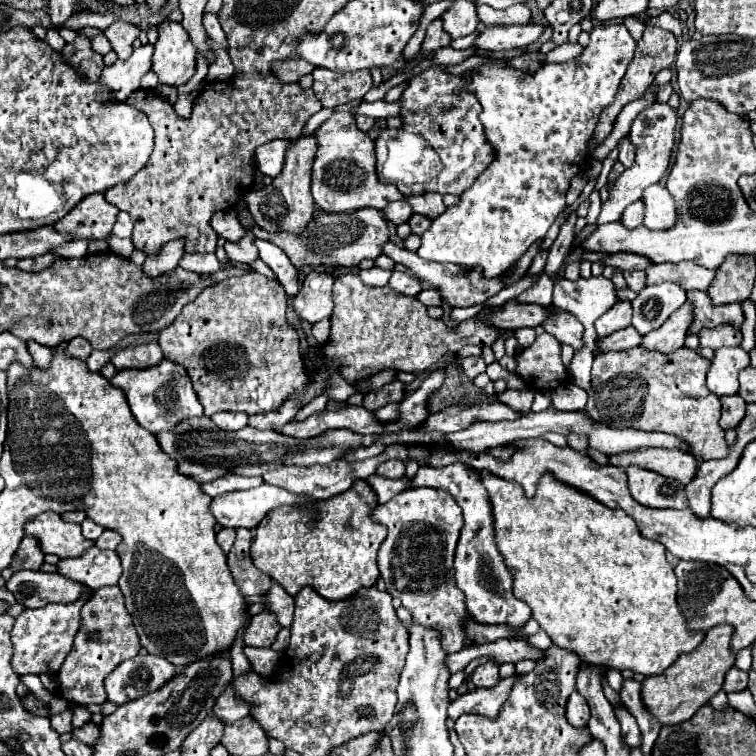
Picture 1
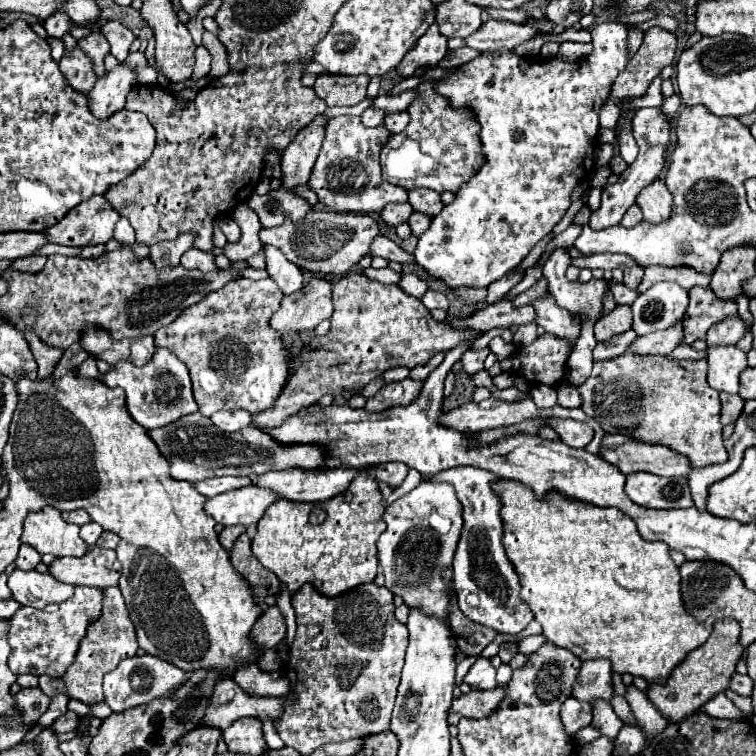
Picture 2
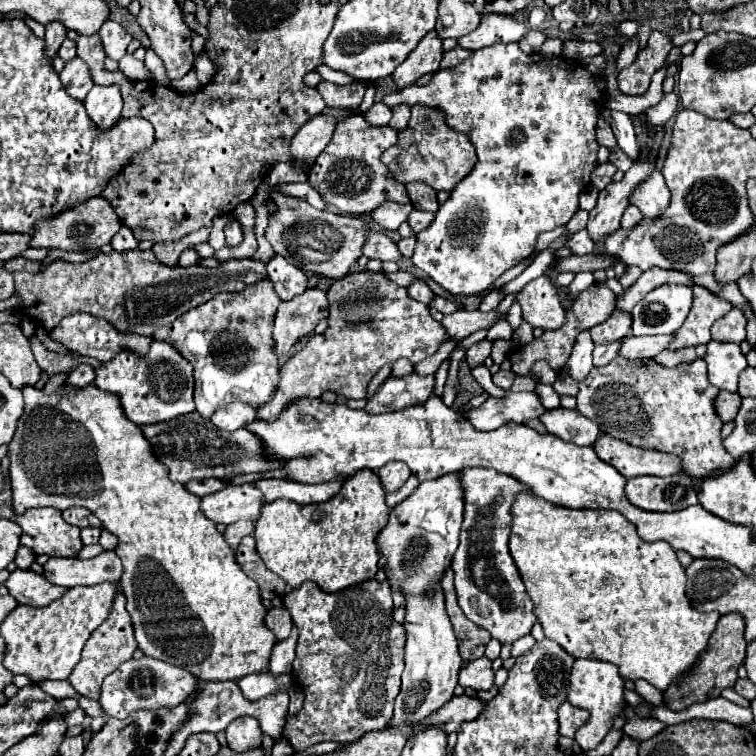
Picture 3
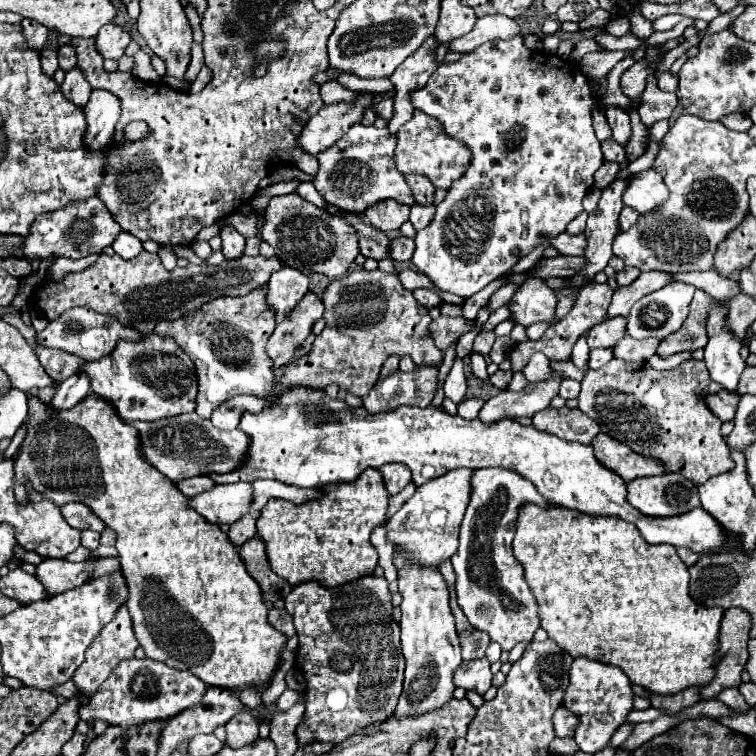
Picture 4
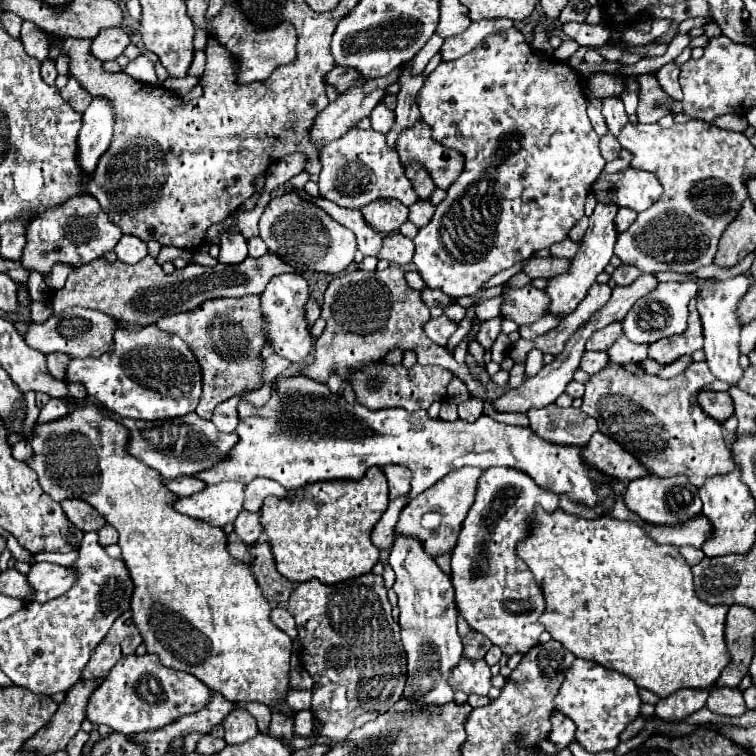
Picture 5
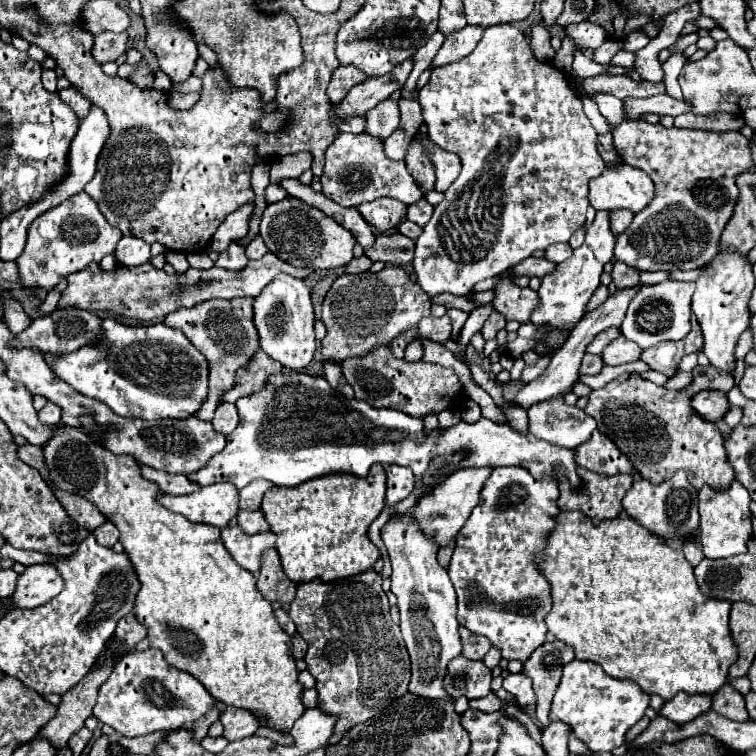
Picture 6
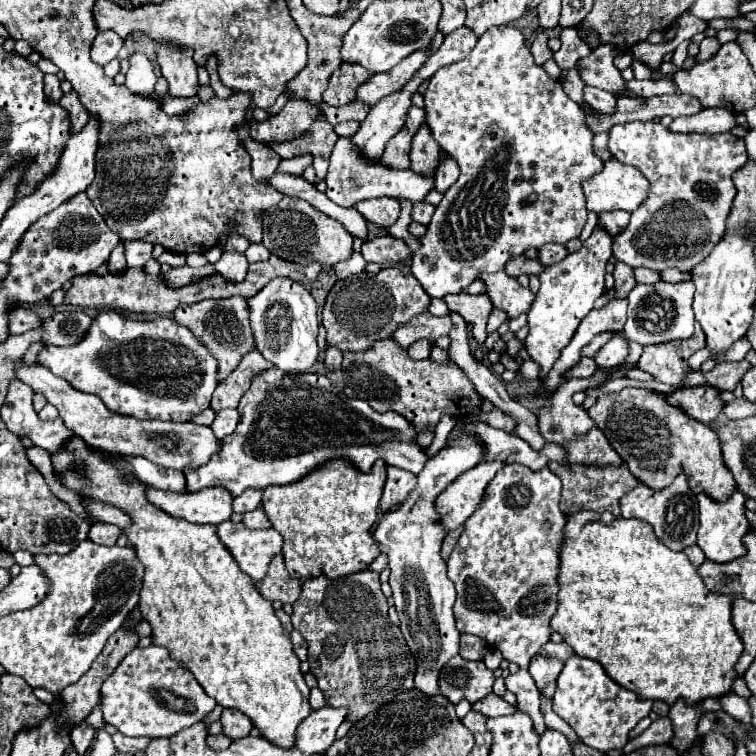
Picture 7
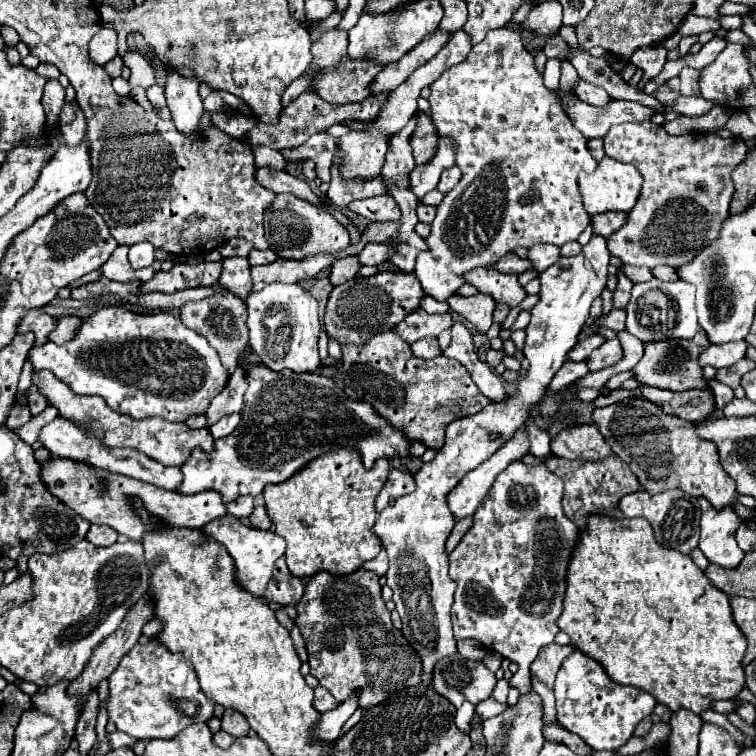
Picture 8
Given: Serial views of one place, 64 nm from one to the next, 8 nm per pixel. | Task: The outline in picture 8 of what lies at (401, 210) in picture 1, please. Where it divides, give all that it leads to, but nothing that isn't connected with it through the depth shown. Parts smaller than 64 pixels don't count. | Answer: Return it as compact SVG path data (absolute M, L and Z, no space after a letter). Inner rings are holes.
M390 194L352 202L348 210L352 210L358 216L368 218L370 222L396 222L400 218L398 204L394 202L394 198L390 198Z

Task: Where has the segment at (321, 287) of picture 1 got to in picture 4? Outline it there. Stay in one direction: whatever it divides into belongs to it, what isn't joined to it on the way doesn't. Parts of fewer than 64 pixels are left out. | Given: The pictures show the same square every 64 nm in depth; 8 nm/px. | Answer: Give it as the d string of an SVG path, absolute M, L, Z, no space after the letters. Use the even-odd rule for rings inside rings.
M308 292L290 314L286 314L286 322L278 322L274 334L268 340L266 352L274 360L274 368L286 366L296 356L296 346L302 344L308 334L312 332L312 326L316 320L324 316L324 302Z

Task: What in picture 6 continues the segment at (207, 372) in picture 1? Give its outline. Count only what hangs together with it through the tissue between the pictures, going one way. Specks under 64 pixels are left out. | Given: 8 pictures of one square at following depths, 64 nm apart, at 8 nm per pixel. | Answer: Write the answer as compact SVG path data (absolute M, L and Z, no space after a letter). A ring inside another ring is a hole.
M234 298L234 300L206 300L194 308L182 308L174 314L168 314L162 320L166 326L182 330L198 350L210 362L208 374L208 396L206 402L196 412L202 420L212 420L216 406L222 400L222 392L234 386L234 378L238 368L244 368L246 362L260 350L258 346L258 330L254 326L254 298Z

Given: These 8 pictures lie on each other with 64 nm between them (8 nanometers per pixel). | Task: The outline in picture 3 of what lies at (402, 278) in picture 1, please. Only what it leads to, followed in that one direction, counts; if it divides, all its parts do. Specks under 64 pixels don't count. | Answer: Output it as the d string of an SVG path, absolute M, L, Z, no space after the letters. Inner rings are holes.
M414 278L406 290L408 290L408 294L410 294L414 300L424 302L424 304L428 304L428 302L432 300L432 296L434 296L432 290L428 288L428 284L426 284L424 280L420 280L420 278Z

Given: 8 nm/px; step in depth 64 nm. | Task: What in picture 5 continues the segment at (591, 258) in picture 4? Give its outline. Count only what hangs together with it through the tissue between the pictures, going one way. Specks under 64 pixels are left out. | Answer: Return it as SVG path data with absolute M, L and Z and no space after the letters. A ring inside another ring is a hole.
M600 202L592 216L590 216L590 226L582 238L582 248L578 250L578 254L572 258L572 266L566 274L560 274L556 278L550 278L550 284L546 288L548 296L550 296L550 312L552 314L570 314L586 296L586 292L590 290L590 286L594 284L596 276L606 268L606 264L610 262L610 258L614 256L612 248L614 248L614 242L616 242L616 236L618 236L618 230L614 226L614 218L616 218L616 212L618 212L618 204L604 204Z

